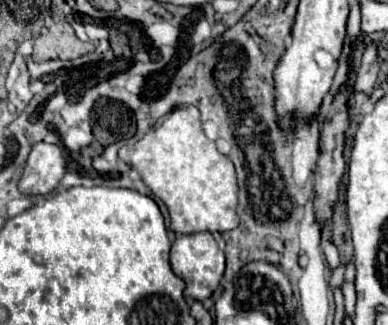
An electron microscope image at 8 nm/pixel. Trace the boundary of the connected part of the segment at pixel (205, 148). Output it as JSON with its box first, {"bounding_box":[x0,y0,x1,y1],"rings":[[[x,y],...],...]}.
{"bounding_box":[128,106,238,234],"rings":[[[180,106],[166,114],[158,126],[130,148],[128,162],[138,170],[152,194],[166,204],[172,222],[170,228],[176,234],[226,232],[238,226],[234,164],[204,136],[196,106]]]}

